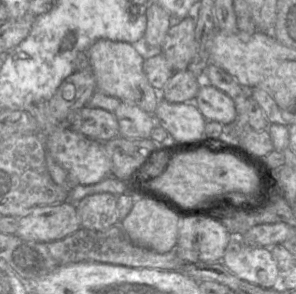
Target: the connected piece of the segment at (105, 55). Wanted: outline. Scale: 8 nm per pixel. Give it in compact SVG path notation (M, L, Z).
M108 39L97 40L88 50L89 68L96 82L96 90L117 98L120 102L139 107L154 115L160 101L160 93L149 83L144 71L144 58L132 44Z

